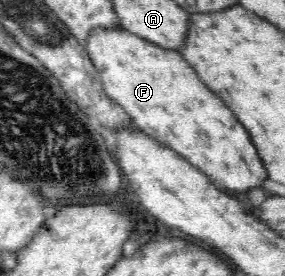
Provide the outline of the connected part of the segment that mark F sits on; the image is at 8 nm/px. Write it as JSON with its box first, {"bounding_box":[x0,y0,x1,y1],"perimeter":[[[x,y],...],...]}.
{"bounding_box":[86,30,269,193],"perimeter":[[[95,30],[86,47],[95,67],[99,70],[105,93],[121,106],[145,135],[155,139],[161,147],[177,153],[197,171],[201,171],[211,185],[243,193],[247,189],[263,187],[269,171],[251,139],[251,133],[237,121],[235,113],[201,83],[197,70],[175,51],[165,51],[140,37],[124,31]]]}

